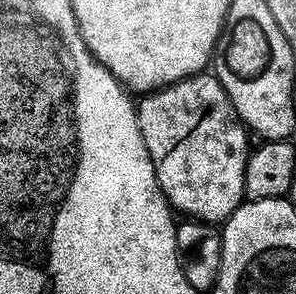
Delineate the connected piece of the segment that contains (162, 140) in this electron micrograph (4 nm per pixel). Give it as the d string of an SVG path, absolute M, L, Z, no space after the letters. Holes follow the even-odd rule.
M199 73L177 80L169 87L143 94L137 100L138 133L144 137L144 145L154 161L154 172L167 204L175 212L183 211L194 219L203 219L206 225L221 225L244 201L244 169L246 168L247 128L234 112L226 90L210 73ZM162 115L162 120L157 119Z

